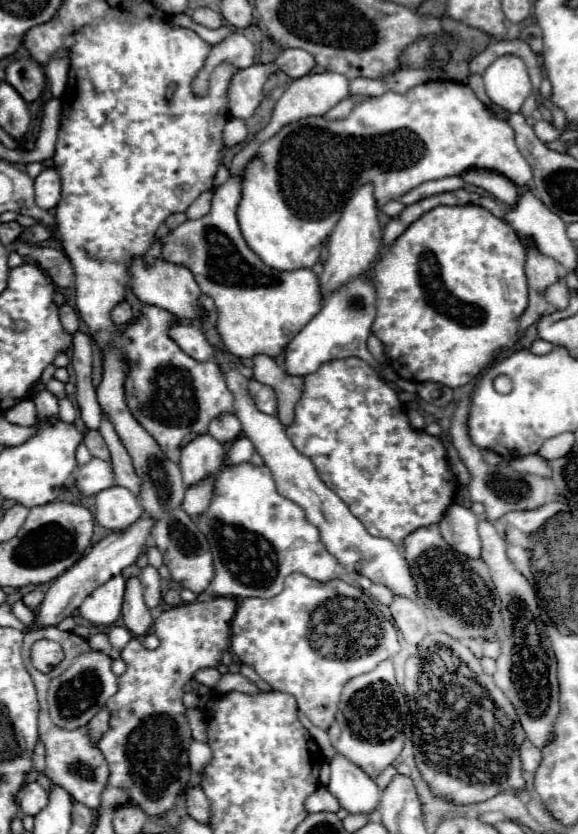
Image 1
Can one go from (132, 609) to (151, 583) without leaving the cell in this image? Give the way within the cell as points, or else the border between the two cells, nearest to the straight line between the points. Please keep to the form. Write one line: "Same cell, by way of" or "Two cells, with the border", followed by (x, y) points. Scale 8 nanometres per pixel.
Two cells, with the border (137, 573), (138, 577), (140, 578), (141, 584), (144, 588), (145, 602), (151, 610)

